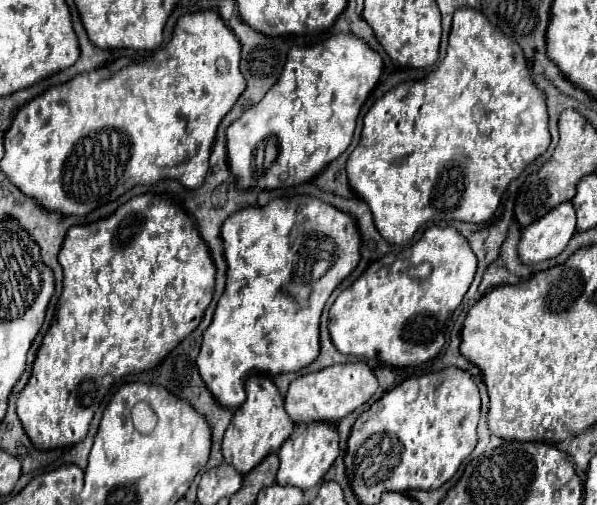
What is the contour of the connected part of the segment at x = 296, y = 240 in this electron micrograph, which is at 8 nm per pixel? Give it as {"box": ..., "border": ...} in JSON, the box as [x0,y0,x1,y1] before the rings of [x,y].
{"box":[198,195,360,409],"border":[[[310,195],[274,199],[266,207],[244,207],[222,223],[222,243],[226,253],[226,289],[214,311],[214,319],[204,331],[198,369],[210,393],[228,409],[238,409],[246,399],[244,383],[254,373],[280,375],[308,367],[320,353],[320,313],[342,279],[360,261],[360,233],[354,219],[336,207]]]}

